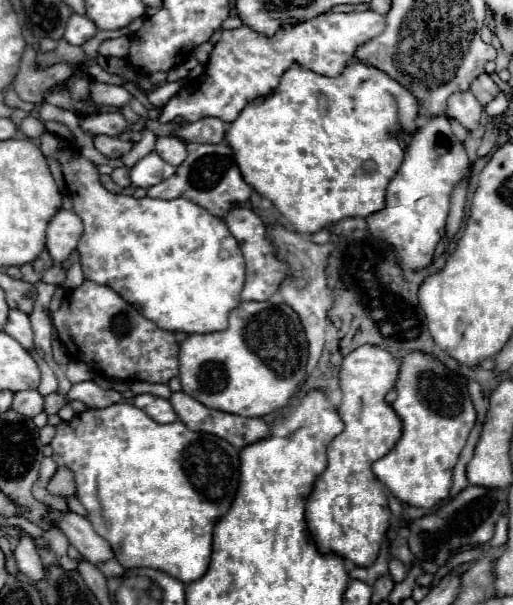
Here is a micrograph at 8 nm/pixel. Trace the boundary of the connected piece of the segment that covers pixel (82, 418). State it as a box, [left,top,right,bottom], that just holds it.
[50,403,240,583]

